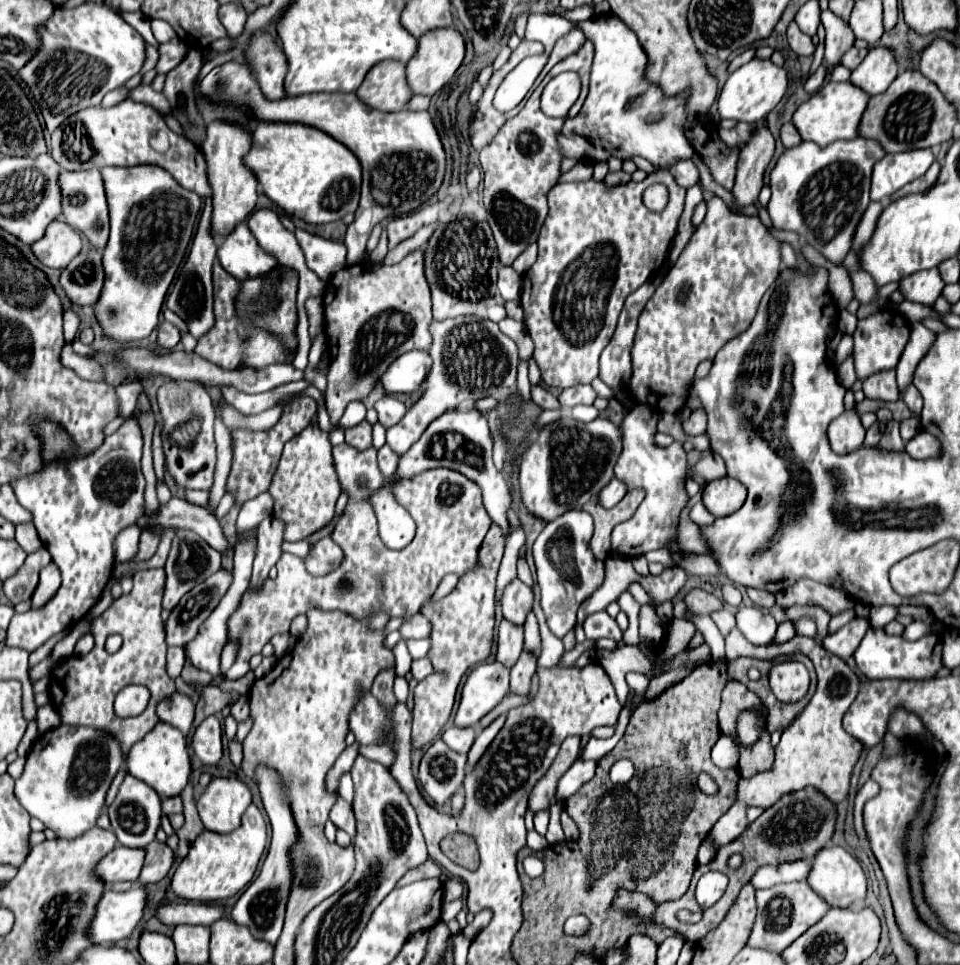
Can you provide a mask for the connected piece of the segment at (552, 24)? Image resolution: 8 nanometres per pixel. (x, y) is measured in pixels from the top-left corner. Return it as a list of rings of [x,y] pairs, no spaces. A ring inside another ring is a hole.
[[[532,13],[526,25],[526,39],[540,41],[546,49],[552,49],[554,43],[574,27],[578,27],[586,35],[586,39],[592,41],[594,63],[590,73],[590,93],[584,101],[582,111],[574,119],[566,119],[562,131],[558,133],[560,155],[590,163],[608,163],[610,157],[628,161],[634,155],[642,155],[644,159],[660,167],[666,167],[676,159],[690,159],[694,153],[686,137],[686,107],[690,91],[666,95],[662,87],[658,87],[658,83],[648,81],[648,57],[636,33],[626,23],[622,23],[618,15],[594,15],[592,19],[574,23],[562,15]],[[656,113],[660,117],[652,121]],[[590,137],[598,137],[598,141],[592,141]]]

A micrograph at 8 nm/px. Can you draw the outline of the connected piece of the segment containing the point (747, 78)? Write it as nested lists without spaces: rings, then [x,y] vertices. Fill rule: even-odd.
[[[752,59],[740,69],[736,69],[728,81],[722,87],[722,93],[718,97],[718,113],[722,119],[734,119],[734,121],[750,121],[760,123],[782,99],[788,85],[786,71],[782,67],[776,67],[770,59]]]

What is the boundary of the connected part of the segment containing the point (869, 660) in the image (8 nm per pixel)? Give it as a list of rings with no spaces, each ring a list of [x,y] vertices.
[[[869,625],[868,633],[854,653],[854,659],[860,673],[868,679],[926,679],[934,677],[936,671],[942,667],[940,655],[942,655],[942,641],[938,635],[928,635],[918,641],[904,641],[900,637],[890,637],[883,628],[875,630]]]

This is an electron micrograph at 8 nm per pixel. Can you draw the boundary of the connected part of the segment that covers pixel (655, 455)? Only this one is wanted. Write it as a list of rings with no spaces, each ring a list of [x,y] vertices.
[[[634,407],[628,411],[620,423],[622,431],[622,453],[614,465],[614,477],[626,483],[628,491],[642,489],[644,501],[638,505],[634,515],[618,523],[612,531],[612,553],[622,553],[626,557],[640,557],[648,551],[670,547],[670,551],[680,551],[676,545],[676,527],[678,515],[688,503],[688,495],[684,491],[684,477],[686,477],[686,453],[682,445],[660,447],[654,441],[658,423],[658,411],[652,407]]]

